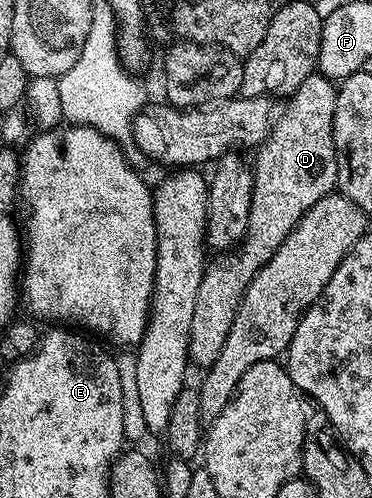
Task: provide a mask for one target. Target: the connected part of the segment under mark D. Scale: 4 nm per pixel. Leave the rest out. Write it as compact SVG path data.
M314 71L299 85L294 93L290 93L284 102L285 110L276 114L271 128L264 141L256 146L257 158L252 158L253 194L249 211L249 226L241 244L216 254L217 257L205 266L205 274L199 283L199 291L195 294L195 311L191 314L189 331L189 359L194 366L207 367L215 363L219 351L223 351L223 339L227 339L227 331L231 331L231 323L235 319L235 311L239 311L239 303L247 291L253 276L275 255L275 251L283 243L283 239L297 226L299 219L308 209L315 207L319 199L337 189L337 156L333 142L333 120L335 119L336 84Z

